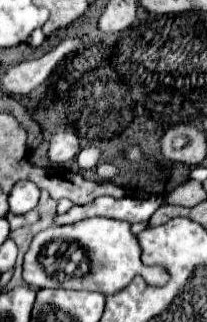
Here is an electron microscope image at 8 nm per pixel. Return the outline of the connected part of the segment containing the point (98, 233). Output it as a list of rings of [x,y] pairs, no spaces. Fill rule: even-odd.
[[[92,217],[92,219],[82,219],[74,225],[64,225],[64,227],[50,227],[40,231],[26,257],[24,257],[24,281],[32,287],[32,289],[86,289],[86,291],[98,291],[104,295],[116,293],[122,287],[126,287],[138,273],[142,273],[142,261],[140,261],[140,247],[136,241],[136,235],[130,233],[130,223],[124,221],[116,221],[116,219],[106,219],[106,217]],[[52,241],[68,241],[68,243],[78,243],[84,253],[90,259],[90,271],[82,277],[66,277],[64,281],[56,281],[50,275],[46,275],[46,271],[42,269],[40,263],[40,253],[42,249],[52,243]]]

